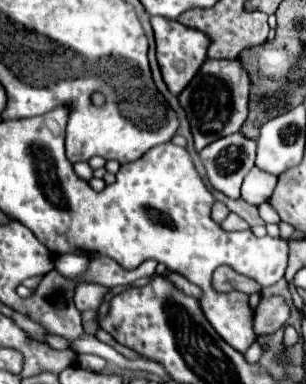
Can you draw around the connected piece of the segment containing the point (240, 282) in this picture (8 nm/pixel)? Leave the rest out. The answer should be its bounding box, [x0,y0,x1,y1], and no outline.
[213,266,263,294]

